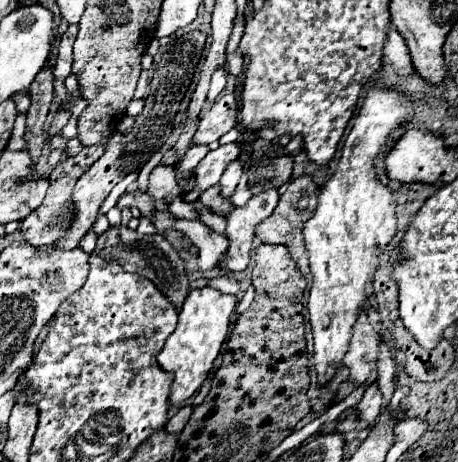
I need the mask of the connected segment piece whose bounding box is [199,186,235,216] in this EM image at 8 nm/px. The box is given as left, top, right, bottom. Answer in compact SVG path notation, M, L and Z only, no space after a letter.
M211 186L211 188L207 188L205 192L201 192L201 194L199 194L199 202L201 202L207 210L211 210L211 212L215 212L215 214L219 214L219 216L227 216L227 214L231 212L231 208L235 208L231 202L223 200L223 196L219 196L219 186Z

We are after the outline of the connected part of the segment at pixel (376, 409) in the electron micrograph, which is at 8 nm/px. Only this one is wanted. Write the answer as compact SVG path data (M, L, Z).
M373 384L373 386L369 386L369 388L365 390L365 396L363 396L363 400L359 402L357 412L359 412L359 414L357 414L359 420L365 420L365 422L369 424L369 428L375 426L377 416L379 416L379 412L381 412L381 392L379 392L379 386L377 386L377 384Z

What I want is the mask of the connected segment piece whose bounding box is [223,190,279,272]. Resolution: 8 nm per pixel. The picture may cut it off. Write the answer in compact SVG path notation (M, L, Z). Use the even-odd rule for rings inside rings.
M267 190L259 196L253 196L247 206L235 208L231 216L227 216L227 238L229 250L225 258L225 270L241 272L251 262L253 252L253 236L255 228L273 214L279 200L277 190Z

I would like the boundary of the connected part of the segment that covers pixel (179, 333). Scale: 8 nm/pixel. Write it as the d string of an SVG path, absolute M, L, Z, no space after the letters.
M201 288L201 290L191 290L181 312L179 312L179 324L175 332L167 338L165 348L159 352L157 362L163 370L175 374L175 382L171 384L171 404L181 404L187 398L191 398L205 378L209 376L215 358L221 352L221 346L227 338L229 332L229 322L231 314L235 310L237 296L223 294L215 288Z

